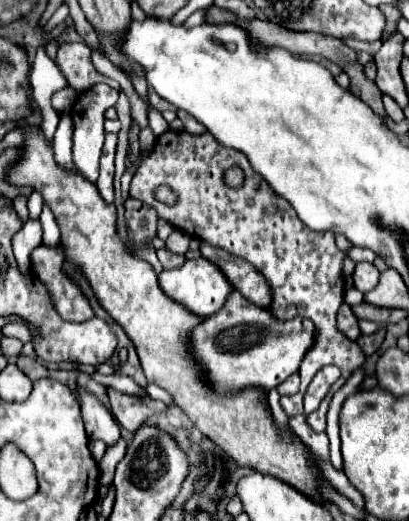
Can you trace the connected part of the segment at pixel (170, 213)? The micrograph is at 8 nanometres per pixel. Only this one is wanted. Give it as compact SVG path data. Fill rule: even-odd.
M166 131L156 139L154 151L140 163L130 183L130 195L134 199L146 201L158 209L160 219L166 219L176 229L206 241L212 247L220 247L250 265L264 275L272 303L266 307L278 321L290 321L294 317L306 317L314 321L314 345L306 351L300 365L300 391L296 395L280 397L280 405L288 417L302 415L302 397L308 383L324 365L340 367L342 375L332 385L330 393L336 393L346 379L366 361L362 349L356 341L350 341L336 327L336 311L344 301L344 281L342 281L342 261L346 257L334 243L334 233L318 233L308 225L302 225L294 207L278 197L266 181L254 173L244 153L218 145L210 131L202 135L190 135L186 131ZM240 165L246 173L244 187L230 189L222 183L222 175L228 167ZM156 187L170 187L178 201L176 205L166 205L154 197Z

